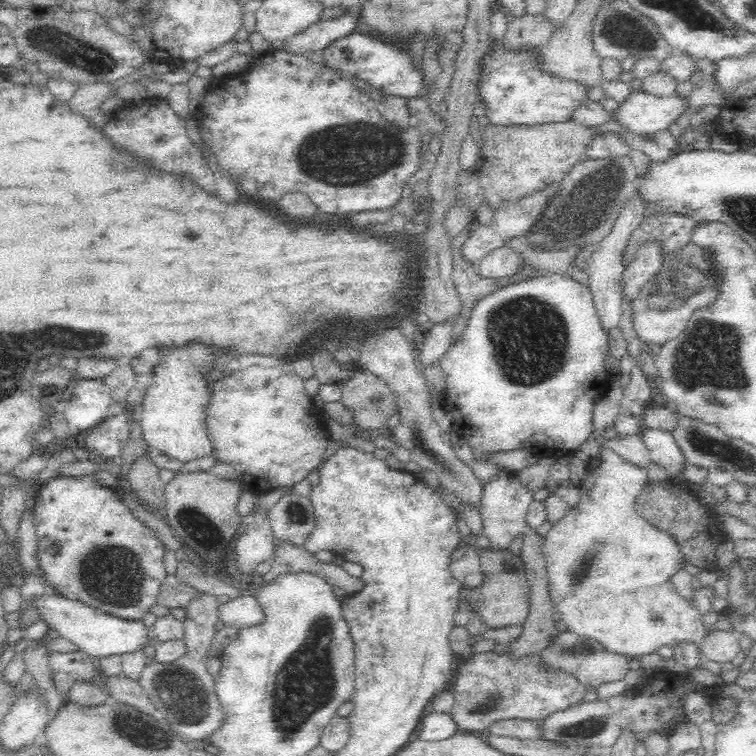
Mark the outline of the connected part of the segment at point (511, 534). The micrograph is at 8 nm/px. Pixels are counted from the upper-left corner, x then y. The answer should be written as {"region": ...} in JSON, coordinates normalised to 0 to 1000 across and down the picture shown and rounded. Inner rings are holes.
{"region":[[[669,620],[661,623],[659,635],[643,640],[634,679],[638,684],[638,706],[647,714],[644,725],[672,730],[677,714],[692,709],[697,701],[697,680],[705,660],[705,652]]]}

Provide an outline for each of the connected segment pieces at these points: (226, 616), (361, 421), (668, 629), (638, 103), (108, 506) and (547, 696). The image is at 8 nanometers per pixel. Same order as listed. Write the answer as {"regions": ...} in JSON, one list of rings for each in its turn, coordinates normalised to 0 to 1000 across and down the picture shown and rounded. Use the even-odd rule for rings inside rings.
{"regions":[[[[317,787],[290,800],[291,816],[299,828],[320,833],[344,828],[352,820],[344,795],[337,788]]],[[[471,489],[463,503],[446,509],[452,520],[451,534],[468,544],[472,571],[493,566],[499,573],[519,548],[525,548],[521,520],[511,505],[487,489]]],[[[800,591],[794,594],[791,603],[780,606],[776,614],[776,630],[763,639],[767,648],[767,661],[762,664],[762,669],[751,672],[749,680],[741,688],[735,688],[730,693],[721,717],[720,765],[731,804],[742,810],[742,821],[751,829],[753,836],[772,841],[772,844],[788,847],[803,862],[820,865],[825,869],[840,870],[860,866],[869,864],[878,854],[892,857],[892,854],[901,851],[918,851],[925,854],[938,832],[934,832],[934,828],[931,828],[931,823],[929,823],[930,813],[926,808],[914,796],[905,792],[894,782],[889,771],[889,762],[905,753],[907,746],[911,745],[910,722],[897,717],[890,706],[880,701],[873,701],[869,696],[849,685],[840,673],[843,656],[848,652],[848,647],[857,636],[856,620],[828,611],[819,601],[815,601],[813,595]]],[[[849,116],[824,135],[811,157],[845,180],[864,184],[868,173],[884,171],[913,143],[913,123],[897,127],[893,122],[884,127],[860,124]]],[[[114,628],[90,632],[77,630],[74,632],[69,632],[66,638],[62,638],[53,647],[46,676],[48,680],[44,692],[52,712],[49,733],[52,745],[57,749],[57,755],[60,759],[62,759],[60,763],[82,782],[85,790],[97,795],[107,796],[114,802],[132,806],[139,812],[146,812],[151,816],[157,816],[161,819],[183,820],[190,816],[197,810],[196,807],[204,802],[204,799],[208,799],[212,786],[213,769],[217,767],[217,762],[221,759],[220,755],[217,755],[218,750],[217,745],[214,743],[218,738],[217,731],[221,728],[214,720],[214,716],[209,713],[205,704],[181,688],[177,680],[165,671],[163,663],[153,659],[153,653],[149,651],[149,647],[122,639],[122,636],[119,636]]],[[[671,862],[623,865],[606,885],[606,897],[595,905],[602,921],[597,946],[611,968],[646,970],[647,960],[679,950],[725,950],[734,942],[770,930],[778,915],[765,894],[730,882],[717,869],[717,862],[698,866]]]]}

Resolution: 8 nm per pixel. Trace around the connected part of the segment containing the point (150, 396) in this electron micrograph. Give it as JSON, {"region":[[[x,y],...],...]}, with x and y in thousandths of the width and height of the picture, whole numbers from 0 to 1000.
{"region":[[[251,458],[246,463],[210,463],[216,481],[206,481],[201,508],[194,511],[193,524],[189,529],[189,545],[184,561],[187,562],[190,582],[198,593],[212,595],[212,599],[235,608],[247,611],[269,607],[272,604],[286,606],[279,582],[274,578],[272,562],[270,561],[269,538],[275,529],[275,505],[265,501],[262,489],[266,484],[275,484],[278,476],[283,476],[283,466],[267,460],[267,458]]]}

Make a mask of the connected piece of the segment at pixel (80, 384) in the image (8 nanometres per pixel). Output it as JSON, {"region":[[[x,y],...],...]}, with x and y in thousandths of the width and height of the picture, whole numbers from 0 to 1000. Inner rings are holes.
{"region":[[[102,501],[89,517],[87,540],[83,545],[93,574],[104,574],[108,569],[130,563],[138,553],[146,550],[146,534],[148,530],[147,519],[143,516],[136,501]]]}

